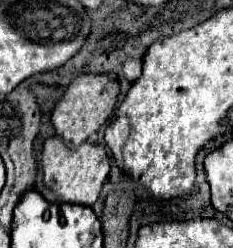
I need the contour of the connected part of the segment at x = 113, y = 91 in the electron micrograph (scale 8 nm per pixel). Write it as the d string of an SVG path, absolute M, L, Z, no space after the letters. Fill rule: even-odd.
M89 72L89 74L77 76L65 90L63 98L53 108L51 122L57 130L57 134L65 140L65 144L69 148L81 146L91 134L95 134L105 124L105 120L109 118L111 110L117 104L117 96L119 96L119 82L109 78L109 74L91 74Z

